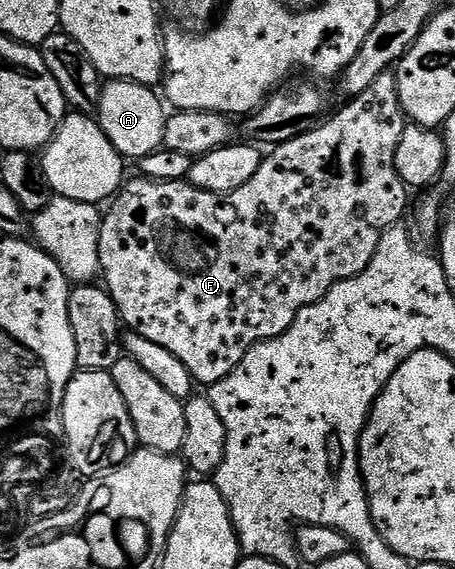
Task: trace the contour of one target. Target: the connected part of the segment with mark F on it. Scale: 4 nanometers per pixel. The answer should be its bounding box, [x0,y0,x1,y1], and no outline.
[99,72,409,388]

